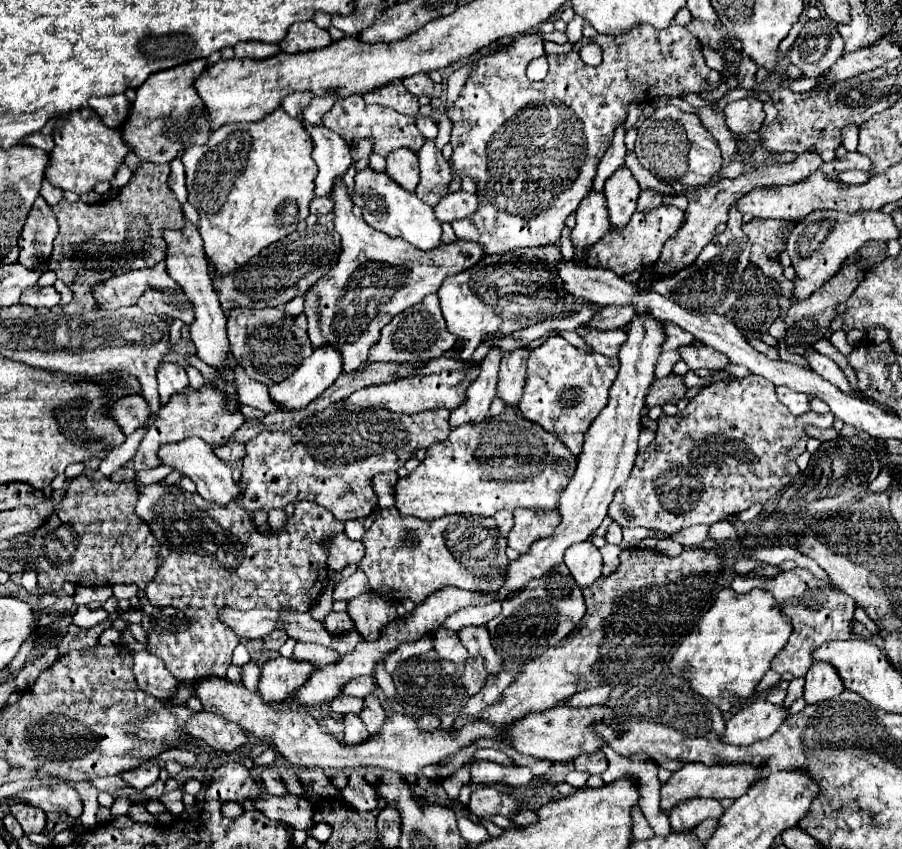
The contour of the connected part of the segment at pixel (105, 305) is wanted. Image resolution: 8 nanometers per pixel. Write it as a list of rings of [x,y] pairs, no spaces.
[[[158,262],[152,268],[130,270],[100,282],[94,288],[94,296],[102,310],[116,310],[122,306],[134,306],[148,288],[180,290],[180,286],[168,276],[166,264]]]

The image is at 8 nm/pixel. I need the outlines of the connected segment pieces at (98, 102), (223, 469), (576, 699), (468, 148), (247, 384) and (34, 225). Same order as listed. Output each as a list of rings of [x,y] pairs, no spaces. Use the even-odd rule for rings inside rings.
[[[126,94],[102,96],[102,98],[92,96],[88,100],[88,104],[90,104],[92,110],[98,112],[98,116],[110,128],[118,128],[128,118],[128,110],[130,110],[130,100],[126,98]]]
[[[192,438],[192,440],[182,440],[180,444],[162,444],[158,456],[160,456],[160,462],[164,466],[170,466],[172,470],[178,470],[180,474],[192,478],[198,486],[198,494],[210,502],[224,506],[224,504],[228,504],[240,496],[240,490],[236,488],[236,484],[232,480],[230,466],[226,462],[222,462],[214,454],[214,448],[208,448],[208,444],[204,444],[204,440]]]
[[[602,684],[598,688],[592,688],[588,692],[580,692],[576,696],[572,696],[568,706],[594,706],[594,704],[606,704],[610,700],[612,694],[612,684]]]
[[[644,24],[620,36],[584,38],[564,56],[548,54],[548,76],[542,82],[530,82],[526,66],[538,56],[544,56],[542,38],[538,34],[524,34],[516,36],[504,50],[480,58],[458,100],[446,114],[452,120],[450,144],[454,148],[454,174],[460,178],[472,178],[476,188],[480,188],[476,192],[480,200],[478,210],[472,212],[472,216],[454,220],[452,228],[458,238],[482,244],[484,254],[508,254],[520,248],[546,246],[560,240],[566,226],[564,220],[592,190],[596,168],[612,142],[616,126],[626,120],[628,104],[632,100],[649,103],[656,96],[680,96],[684,92],[698,94],[702,90],[716,88],[720,82],[720,72],[706,66],[700,42],[678,24],[670,24],[664,32],[656,32],[656,28]],[[588,42],[594,42],[603,49],[602,64],[596,68],[590,68],[580,58],[580,48]]]
[[[228,354],[228,368],[232,368],[232,372],[234,372],[234,384],[232,386],[236,388],[236,396],[238,396],[240,404],[248,404],[248,406],[258,408],[266,414],[278,412],[278,406],[272,404],[272,398],[268,396],[268,386],[248,378],[244,368],[240,368],[240,364],[236,364],[232,354]]]
[[[38,196],[18,240],[20,264],[32,268],[36,260],[42,258],[46,260],[52,252],[52,240],[56,238],[56,232],[58,232],[58,222],[52,208],[46,204],[42,196]]]

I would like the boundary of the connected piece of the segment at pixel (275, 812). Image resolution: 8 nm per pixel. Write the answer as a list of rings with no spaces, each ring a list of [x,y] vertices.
[[[262,794],[260,798],[256,798],[254,806],[258,810],[262,810],[268,818],[284,822],[288,826],[292,826],[294,830],[304,830],[304,832],[312,832],[312,828],[316,826],[312,816],[314,816],[314,806],[312,802],[300,798],[300,796],[272,796],[272,794]]]

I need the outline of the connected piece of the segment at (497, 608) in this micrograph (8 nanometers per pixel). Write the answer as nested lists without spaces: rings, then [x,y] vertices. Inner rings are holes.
[[[492,602],[492,604],[486,604],[486,606],[462,608],[456,614],[448,616],[448,620],[444,622],[444,628],[450,628],[450,630],[458,632],[464,626],[484,626],[488,620],[492,620],[500,612],[502,612],[500,602]]]

